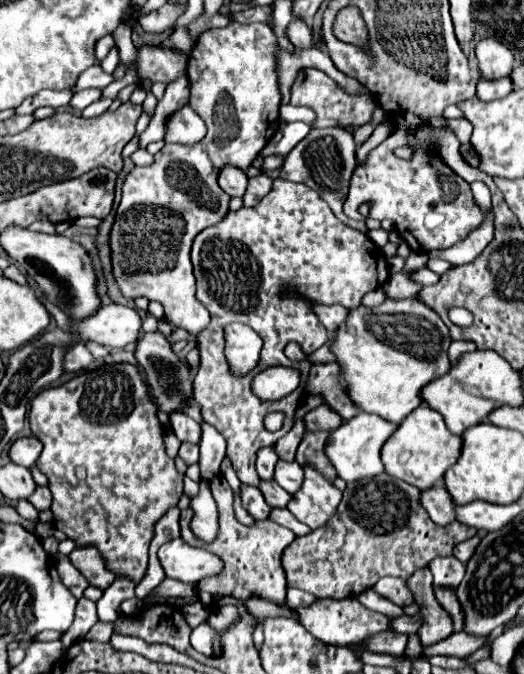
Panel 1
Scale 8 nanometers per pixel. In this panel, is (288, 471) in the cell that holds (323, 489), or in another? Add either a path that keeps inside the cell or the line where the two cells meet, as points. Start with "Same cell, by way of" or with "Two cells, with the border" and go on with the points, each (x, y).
Two cells, with the border (292, 495), (295, 494), (295, 492), (298, 492), (299, 488), (301, 488), (301, 486), (303, 485), (303, 467)

